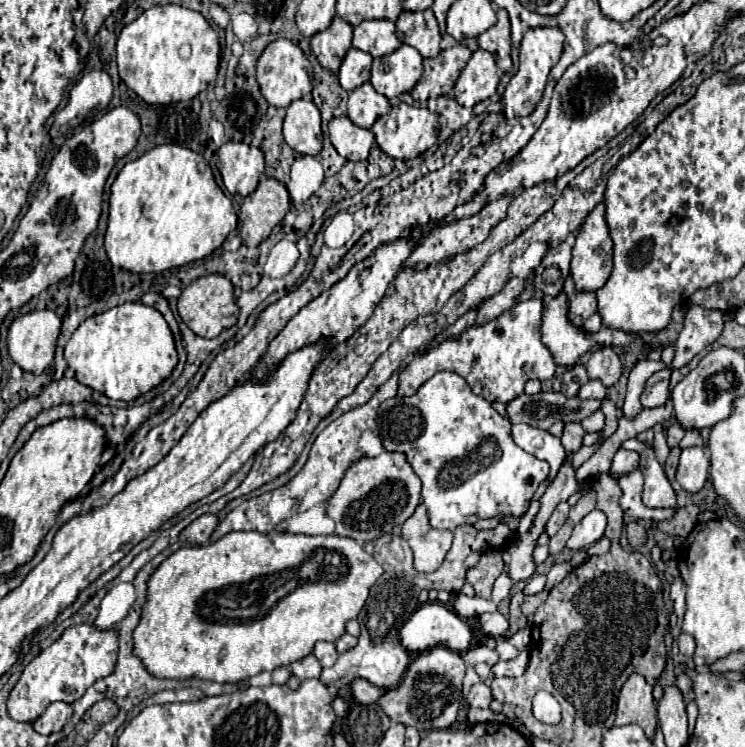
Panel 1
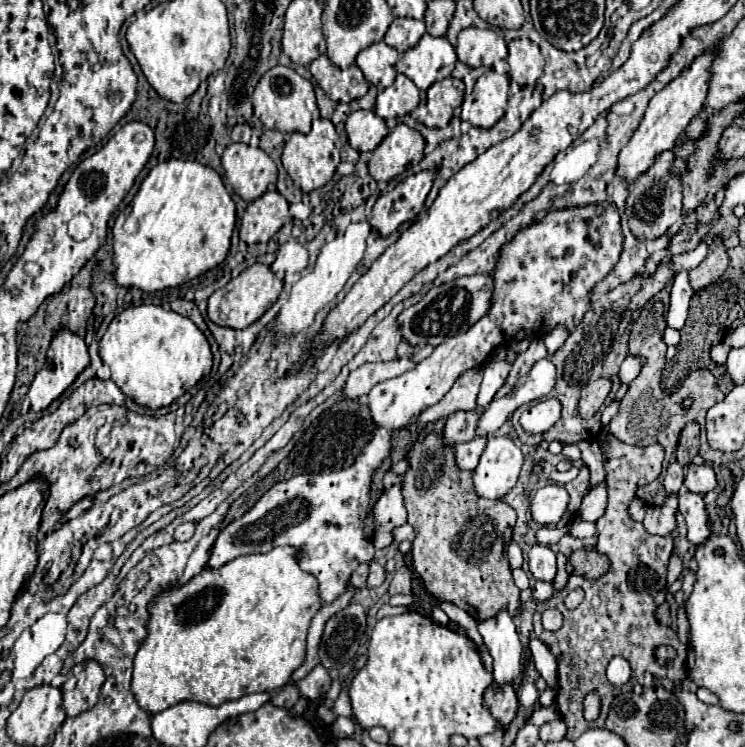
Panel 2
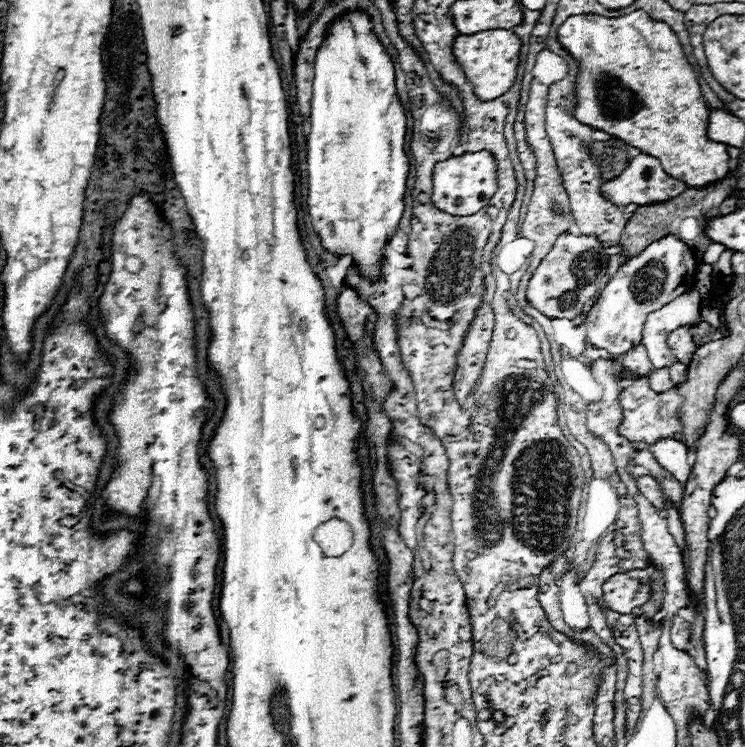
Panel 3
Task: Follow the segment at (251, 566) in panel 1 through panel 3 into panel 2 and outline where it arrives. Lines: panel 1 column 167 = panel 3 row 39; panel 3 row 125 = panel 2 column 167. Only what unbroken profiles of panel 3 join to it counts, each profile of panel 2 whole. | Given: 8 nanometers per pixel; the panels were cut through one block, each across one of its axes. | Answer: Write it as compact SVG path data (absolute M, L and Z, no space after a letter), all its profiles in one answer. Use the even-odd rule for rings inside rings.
M294 546L272 548L266 554L240 556L216 570L206 566L186 584L160 590L148 602L148 636L134 658L130 690L138 706L150 714L186 700L220 706L246 694L274 692L284 686L304 662L308 626L322 606L316 578L300 570L298 556L300 550Z

